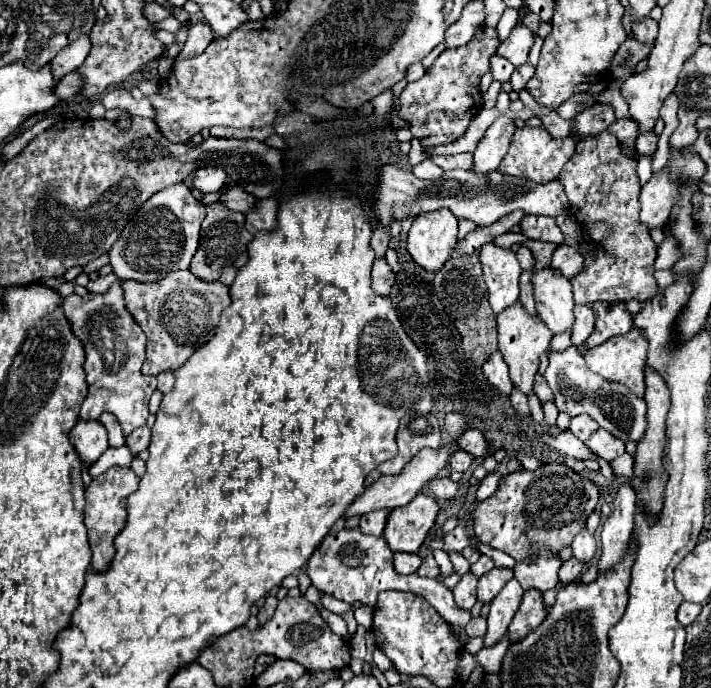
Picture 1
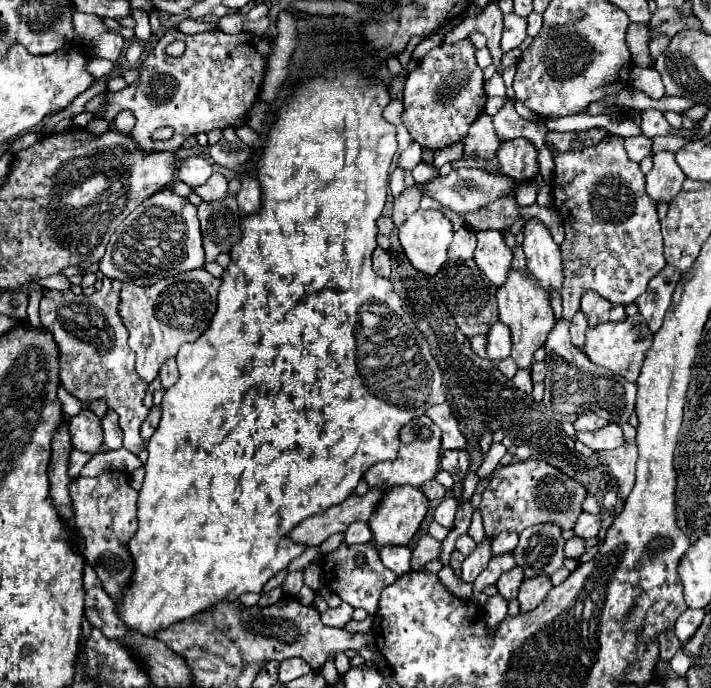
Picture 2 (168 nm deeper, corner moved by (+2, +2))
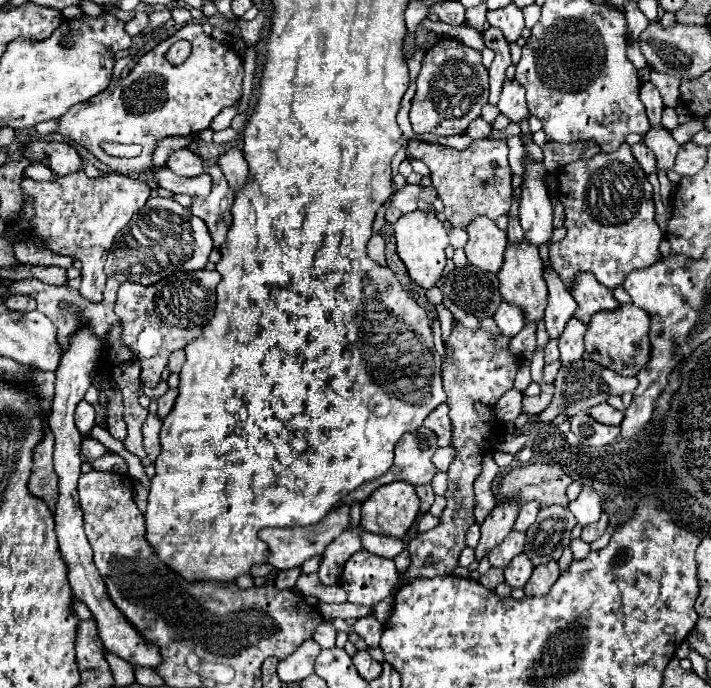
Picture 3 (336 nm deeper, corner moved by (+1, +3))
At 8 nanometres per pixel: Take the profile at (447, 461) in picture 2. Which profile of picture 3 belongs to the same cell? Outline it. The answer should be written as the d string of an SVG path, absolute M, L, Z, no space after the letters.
M438 447L432 455L432 463L440 469L440 471L448 471L448 465L452 463L456 451L452 447Z

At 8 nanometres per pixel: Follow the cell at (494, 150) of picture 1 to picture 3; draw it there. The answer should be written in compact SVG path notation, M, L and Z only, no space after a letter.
M506 79L504 81L498 109L500 109L502 115L506 115L508 119L512 119L514 123L520 123L528 115L524 93L526 93L524 87L518 85L516 79Z

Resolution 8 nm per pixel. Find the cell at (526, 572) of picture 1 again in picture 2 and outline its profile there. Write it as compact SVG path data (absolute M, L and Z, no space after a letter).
M537 524L519 534L513 556L517 566L523 568L525 578L551 576L563 568L563 546L565 540L557 524Z

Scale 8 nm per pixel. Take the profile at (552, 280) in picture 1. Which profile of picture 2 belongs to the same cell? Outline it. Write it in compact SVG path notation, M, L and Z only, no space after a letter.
M527 222L523 234L527 272L537 280L539 288L551 298L551 292L561 292L563 288L563 264L559 246L553 242L549 230L541 222Z

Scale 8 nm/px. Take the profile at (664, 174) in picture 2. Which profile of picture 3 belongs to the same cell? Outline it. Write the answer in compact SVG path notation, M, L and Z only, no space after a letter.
M662 123L650 127L650 131L644 135L644 145L654 151L658 159L658 169L670 171L674 167L674 159L680 145L674 141L670 129L666 129Z

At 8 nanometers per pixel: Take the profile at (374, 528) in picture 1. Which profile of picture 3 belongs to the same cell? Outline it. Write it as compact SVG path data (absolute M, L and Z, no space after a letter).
M360 527L354 529L346 529L338 539L334 539L330 543L330 547L326 547L326 551L322 553L322 563L318 569L318 579L322 585L338 585L340 577L342 577L342 569L344 563L362 549L360 545Z

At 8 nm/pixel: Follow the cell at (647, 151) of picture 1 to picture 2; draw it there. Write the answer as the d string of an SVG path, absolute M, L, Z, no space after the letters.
M645 110L643 114L643 122L641 122L641 130L647 138L655 138L655 136L669 136L671 134L671 126L665 120L663 112L659 110Z

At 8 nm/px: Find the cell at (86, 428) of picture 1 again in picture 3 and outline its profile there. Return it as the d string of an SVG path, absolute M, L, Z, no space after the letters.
M84 399L78 403L78 409L76 409L76 427L82 435L86 435L92 427L94 427L94 407L90 403L86 403Z

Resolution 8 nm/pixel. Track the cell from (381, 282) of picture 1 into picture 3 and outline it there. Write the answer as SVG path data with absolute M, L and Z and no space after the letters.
M372 235L372 237L370 237L370 241L368 241L368 257L370 257L370 259L374 259L376 263L382 263L382 265L386 265L384 247L386 247L384 239L382 239L380 235Z

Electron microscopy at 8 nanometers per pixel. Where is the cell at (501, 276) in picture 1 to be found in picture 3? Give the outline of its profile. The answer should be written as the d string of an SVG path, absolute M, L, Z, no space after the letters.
M476 217L468 227L468 243L464 245L466 257L472 265L496 273L502 267L504 261L504 249L508 243L508 237L504 231L496 227L492 219Z

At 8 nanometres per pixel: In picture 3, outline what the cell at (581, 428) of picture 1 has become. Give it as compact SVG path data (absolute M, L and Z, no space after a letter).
M600 403L596 407L590 409L590 415L600 421L600 423L606 423L606 425L620 425L622 419L624 419L624 413L622 411L616 411L614 407L610 407L608 403Z

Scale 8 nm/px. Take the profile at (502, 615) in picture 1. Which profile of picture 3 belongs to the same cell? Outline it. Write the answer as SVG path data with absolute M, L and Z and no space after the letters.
M524 553L516 555L510 561L510 565L504 569L506 583L512 585L512 587L524 587L526 581L530 579L530 575L532 575L532 569L534 569L534 565L530 563L530 559Z

